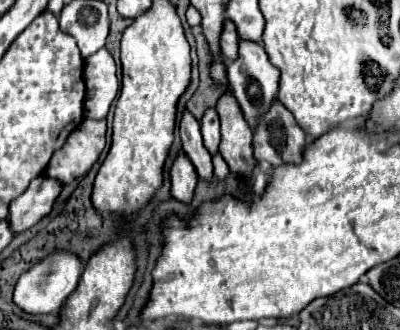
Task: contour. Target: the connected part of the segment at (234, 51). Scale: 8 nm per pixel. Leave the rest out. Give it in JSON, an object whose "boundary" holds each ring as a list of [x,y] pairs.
{"boundary":[[[224,20],[222,34],[220,34],[220,52],[226,60],[236,60],[238,56],[238,32],[232,20]]]}

